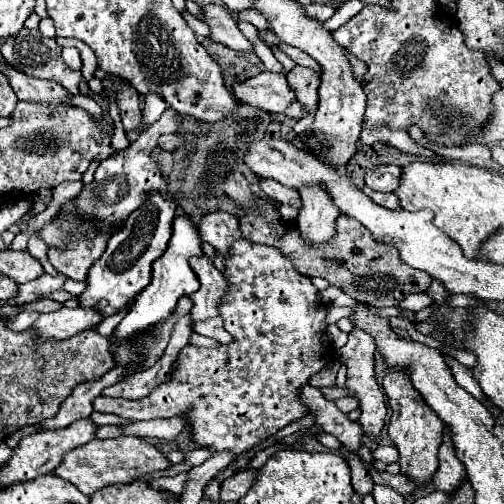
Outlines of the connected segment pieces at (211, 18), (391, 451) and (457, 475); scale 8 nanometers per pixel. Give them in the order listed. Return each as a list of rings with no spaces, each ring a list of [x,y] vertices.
[[[208,4],[204,6],[206,18],[204,22],[212,30],[212,40],[218,44],[224,44],[236,52],[254,52],[252,42],[238,30],[236,20],[230,16],[230,12],[224,6]]]
[[[380,446],[372,452],[373,458],[384,464],[398,462],[398,450],[394,446]]]
[[[444,430],[444,442],[440,446],[438,458],[440,458],[440,466],[434,474],[434,484],[438,490],[454,492],[462,484],[466,470],[464,470],[464,464],[454,454],[454,444],[448,430]]]

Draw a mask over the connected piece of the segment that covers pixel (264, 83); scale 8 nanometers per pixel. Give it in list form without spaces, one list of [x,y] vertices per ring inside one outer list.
[[[262,72],[246,82],[234,84],[232,94],[238,102],[250,104],[266,112],[284,112],[284,108],[296,100],[284,74]]]

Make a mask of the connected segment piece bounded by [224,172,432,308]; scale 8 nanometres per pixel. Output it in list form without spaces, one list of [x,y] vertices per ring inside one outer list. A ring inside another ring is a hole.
[[[236,172],[230,174],[224,182],[224,192],[234,200],[236,206],[242,208],[240,230],[246,240],[268,244],[284,252],[294,262],[294,268],[300,270],[304,276],[320,276],[326,278],[332,286],[340,288],[344,294],[354,298],[356,302],[384,308],[384,306],[398,306],[408,294],[426,292],[432,278],[400,260],[400,252],[392,248],[392,244],[380,244],[374,236],[350,216],[340,214],[336,218],[336,236],[328,244],[316,244],[316,248],[308,248],[304,240],[300,240],[300,232],[296,232],[296,224],[282,220],[274,202],[266,198],[258,198],[250,192],[246,178]]]

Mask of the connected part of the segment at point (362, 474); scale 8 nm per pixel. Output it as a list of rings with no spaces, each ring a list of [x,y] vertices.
[[[344,446],[338,448],[338,452],[344,454],[344,458],[348,460],[350,468],[352,468],[352,486],[358,494],[366,496],[366,494],[372,494],[372,488],[374,488],[374,482],[372,482],[372,476],[368,472],[368,468],[360,462],[360,458],[356,458],[356,454],[352,454],[350,450],[346,450]]]

